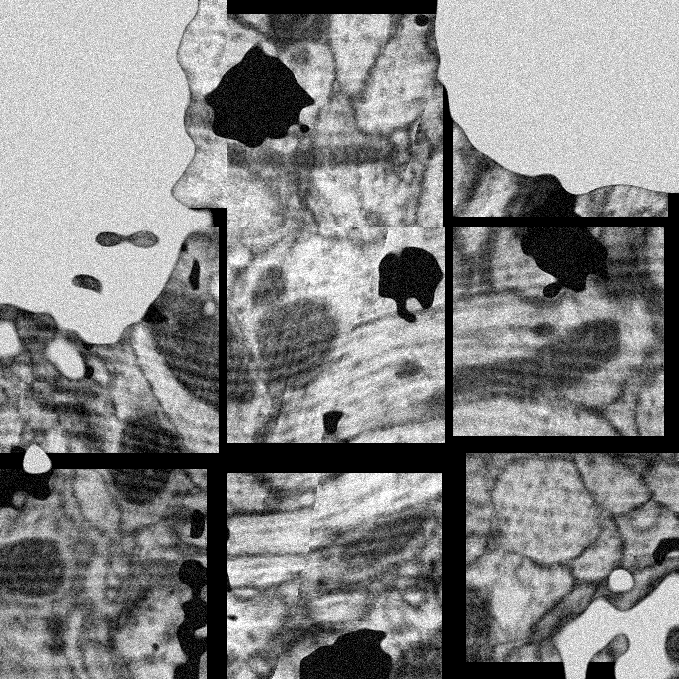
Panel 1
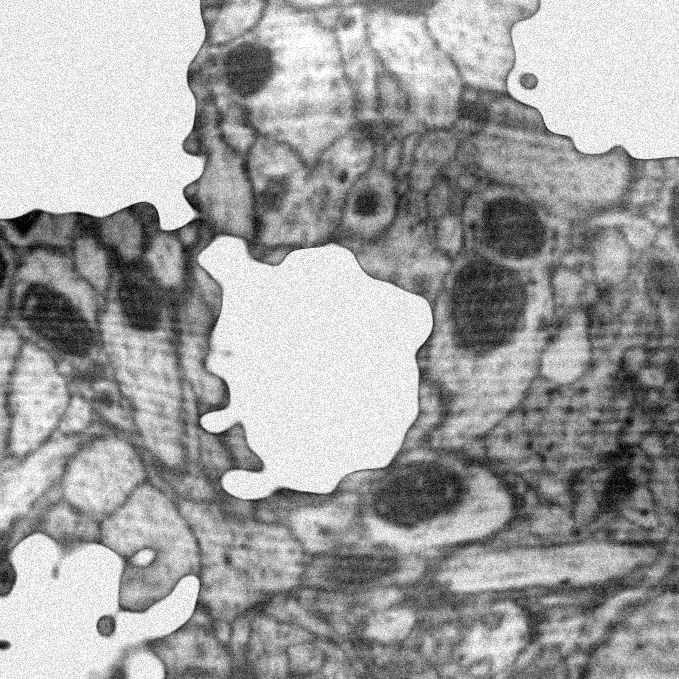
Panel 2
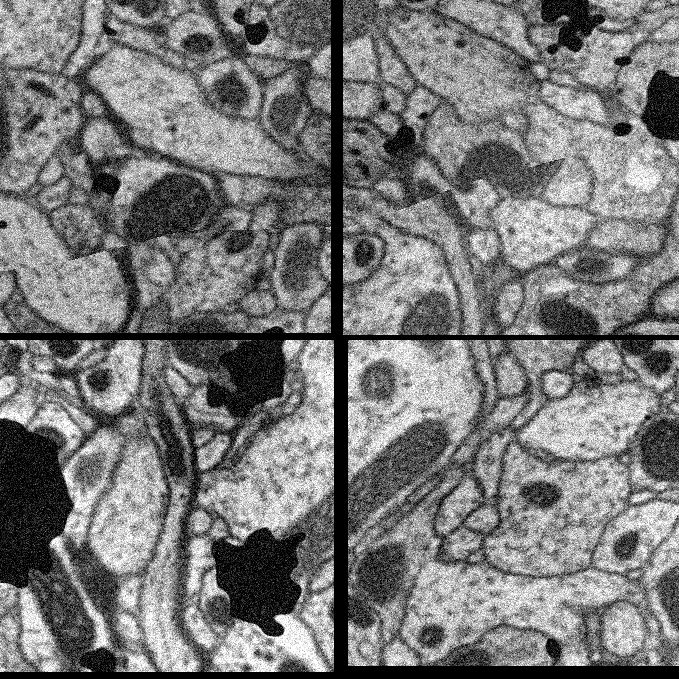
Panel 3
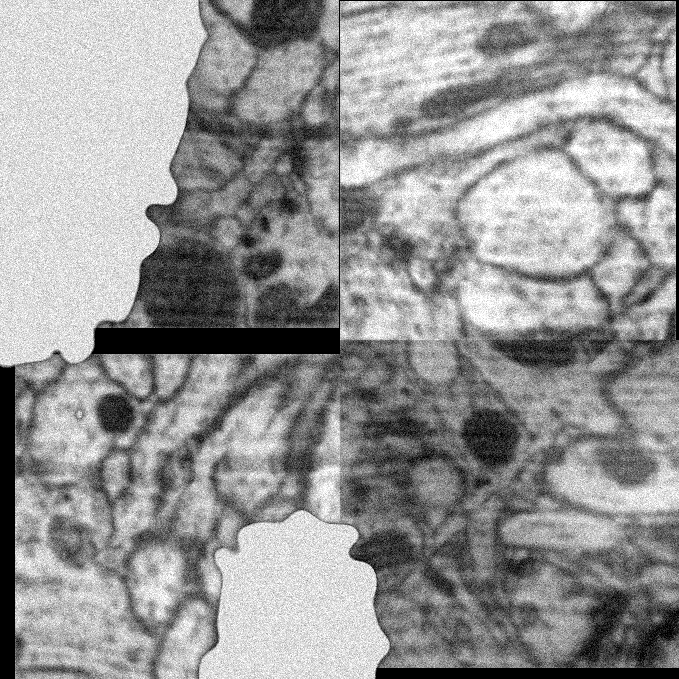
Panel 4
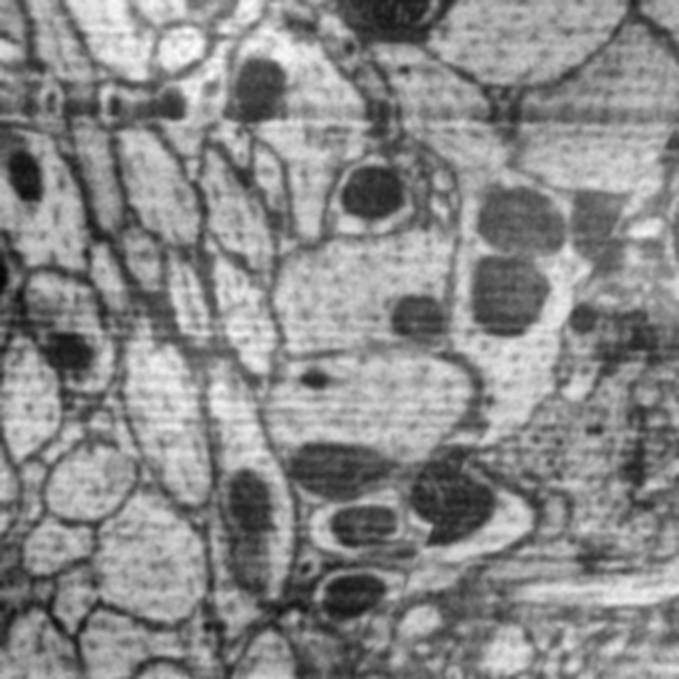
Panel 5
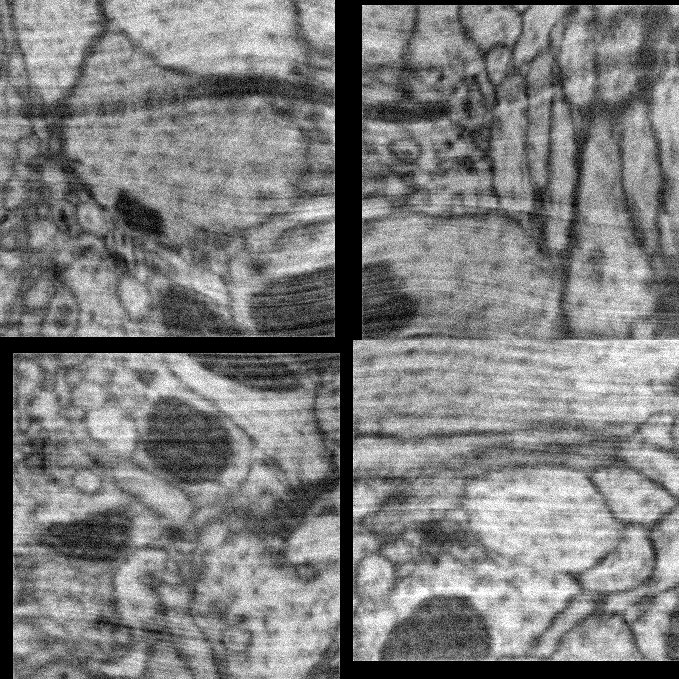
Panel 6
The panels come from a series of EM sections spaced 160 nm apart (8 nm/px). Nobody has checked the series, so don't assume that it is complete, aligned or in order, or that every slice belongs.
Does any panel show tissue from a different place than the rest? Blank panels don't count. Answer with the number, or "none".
3

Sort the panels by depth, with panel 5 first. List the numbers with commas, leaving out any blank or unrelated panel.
5, 2, 4, 1, 6

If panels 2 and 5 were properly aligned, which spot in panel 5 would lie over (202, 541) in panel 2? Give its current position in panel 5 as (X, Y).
(216, 535)

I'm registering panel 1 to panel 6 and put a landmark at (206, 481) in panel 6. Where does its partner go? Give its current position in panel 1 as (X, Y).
(151, 499)

